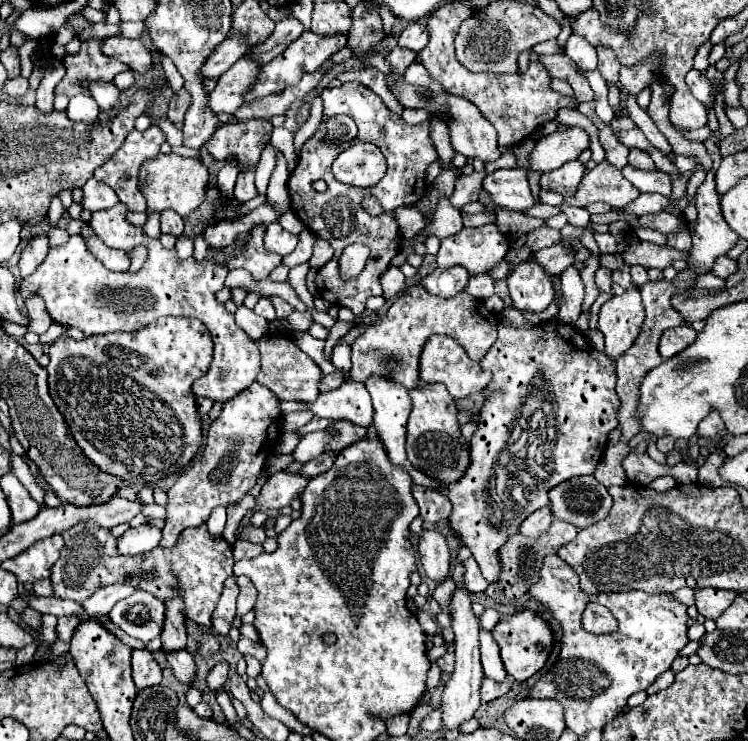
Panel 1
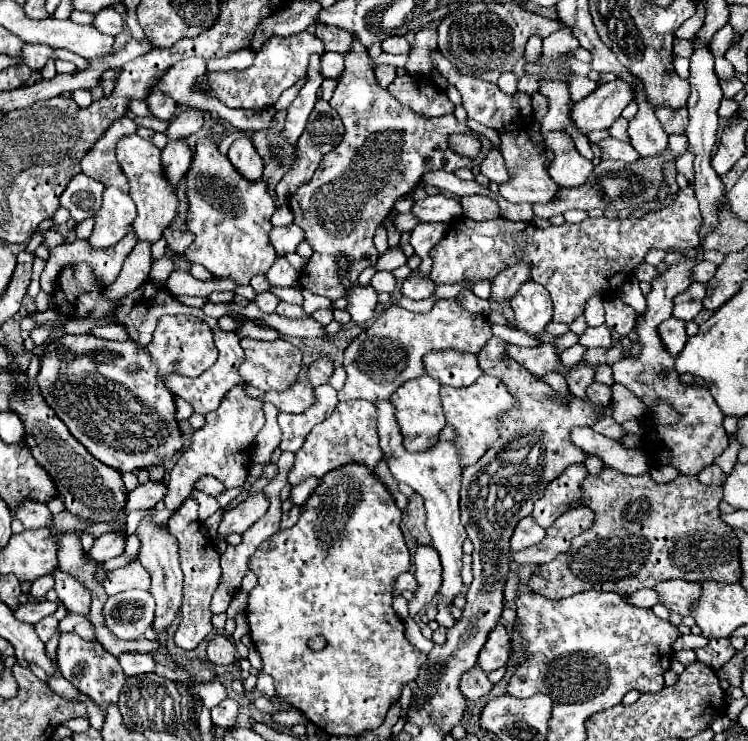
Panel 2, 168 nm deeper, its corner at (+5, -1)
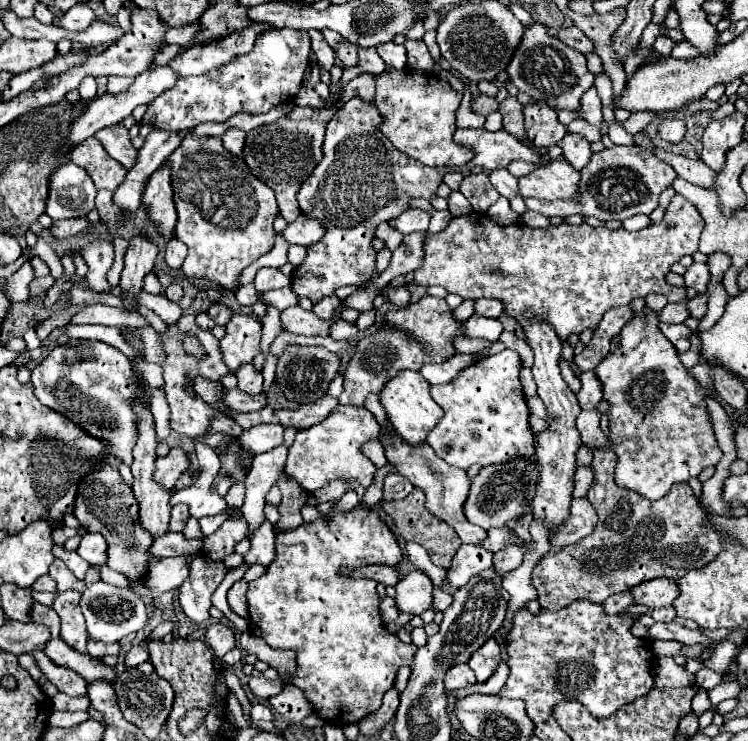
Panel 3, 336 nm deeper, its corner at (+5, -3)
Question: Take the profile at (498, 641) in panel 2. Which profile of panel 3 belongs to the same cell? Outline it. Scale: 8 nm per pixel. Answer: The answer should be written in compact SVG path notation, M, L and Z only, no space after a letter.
M489 638L475 654L471 654L471 658L469 658L467 664L469 664L471 670L475 672L477 682L483 684L483 682L495 672L499 660L501 660L501 656L499 656L499 646L497 646L497 642L495 642L493 638Z

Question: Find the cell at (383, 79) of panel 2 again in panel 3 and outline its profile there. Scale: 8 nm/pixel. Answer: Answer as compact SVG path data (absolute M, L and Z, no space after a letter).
M359 74L357 78L353 78L343 88L339 102L327 104L321 110L311 108L311 106L295 106L285 118L279 118L279 120L275 120L271 124L263 124L263 126L247 132L243 158L245 158L251 174L255 174L255 178L259 178L267 186L271 186L271 190L275 192L275 198L277 198L279 212L287 222L293 222L301 214L295 196L299 192L299 186L311 176L311 172L315 170L315 166L323 158L323 152L321 152L323 138L321 136L325 132L327 122L333 118L337 108L341 108L347 100L361 98L361 100L371 102L373 96L375 96L373 76L371 74Z

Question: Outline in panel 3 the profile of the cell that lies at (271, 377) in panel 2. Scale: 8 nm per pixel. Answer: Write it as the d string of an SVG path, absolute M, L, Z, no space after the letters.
M243 364L243 366L235 372L235 376L237 376L237 380L239 380L237 388L239 388L239 390L243 390L245 394L255 396L255 394L259 394L259 392L261 392L263 376L261 376L261 372L257 372L251 364Z

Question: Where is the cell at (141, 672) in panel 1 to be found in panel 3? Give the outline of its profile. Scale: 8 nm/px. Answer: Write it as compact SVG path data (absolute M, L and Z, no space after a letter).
M137 644L137 646L133 646L133 648L127 652L127 656L125 656L125 666L127 666L127 668L135 668L135 666L147 662L147 660L149 660L147 648L145 648L143 644Z

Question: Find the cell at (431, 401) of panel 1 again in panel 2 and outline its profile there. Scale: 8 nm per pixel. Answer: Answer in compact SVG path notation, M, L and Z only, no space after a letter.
M419 376L415 380L409 380L407 384L403 384L393 396L391 402L397 408L397 422L401 426L401 434L403 434L403 444L409 452L425 452L429 448L433 448L439 442L439 434L445 428L445 420L443 420L443 406L439 400L439 390L441 384L439 380L431 378L431 376Z

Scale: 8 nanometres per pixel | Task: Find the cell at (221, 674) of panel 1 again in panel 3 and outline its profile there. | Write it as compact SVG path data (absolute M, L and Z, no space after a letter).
M215 622L207 628L207 644L213 648L217 658L223 658L235 646L235 630L229 624Z

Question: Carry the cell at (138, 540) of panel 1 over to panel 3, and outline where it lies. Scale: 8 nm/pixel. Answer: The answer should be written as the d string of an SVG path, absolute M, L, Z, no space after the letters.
M87 532L81 538L77 554L83 560L87 560L89 564L105 564L107 562L107 542L105 542L105 538L101 534Z

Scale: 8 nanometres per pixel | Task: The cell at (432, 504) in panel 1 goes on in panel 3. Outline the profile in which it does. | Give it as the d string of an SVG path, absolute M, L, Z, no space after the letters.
M397 472L387 474L383 480L383 500L403 500L411 490L411 482Z

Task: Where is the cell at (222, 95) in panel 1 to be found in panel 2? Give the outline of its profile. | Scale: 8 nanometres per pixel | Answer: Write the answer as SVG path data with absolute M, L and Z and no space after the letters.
M189 108L169 122L165 136L169 140L185 138L185 136L191 136L191 134L197 134L201 130L201 126L203 126L203 112L199 108Z

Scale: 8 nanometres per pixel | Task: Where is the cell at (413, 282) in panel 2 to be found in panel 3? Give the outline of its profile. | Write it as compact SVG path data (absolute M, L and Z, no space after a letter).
M401 286L397 290L389 290L387 292L387 298L389 302L395 306L395 308L403 308L403 306L409 306L411 304L411 294L407 290L407 286Z

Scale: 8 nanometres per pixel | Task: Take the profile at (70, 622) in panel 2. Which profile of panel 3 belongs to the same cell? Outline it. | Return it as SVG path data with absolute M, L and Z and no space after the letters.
M89 640L89 644L87 644L87 650L89 650L89 654L91 654L91 656L97 656L97 658L101 658L101 656L107 656L107 654L113 654L113 656L117 656L117 654L119 654L119 650L121 650L121 646L119 646L119 644L103 644L103 642Z

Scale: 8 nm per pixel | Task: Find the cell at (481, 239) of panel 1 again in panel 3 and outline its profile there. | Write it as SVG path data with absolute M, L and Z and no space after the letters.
M675 194L671 204L665 210L661 222L649 224L643 230L609 230L609 228L591 228L587 224L579 226L549 226L549 228L529 228L527 224L499 226L489 220L483 212L471 212L467 216L451 218L449 226L437 234L425 232L423 242L423 264L415 270L415 284L421 286L443 286L449 294L461 298L497 298L505 306L505 314L515 320L547 320L561 340L567 340L571 334L581 334L587 328L595 328L603 314L613 306L625 306L633 298L645 298L651 292L663 294L669 302L683 302L687 298L685 288L667 284L665 276L673 262L679 262L681 256L695 254L699 246L699 236L705 222L697 208L683 196Z

